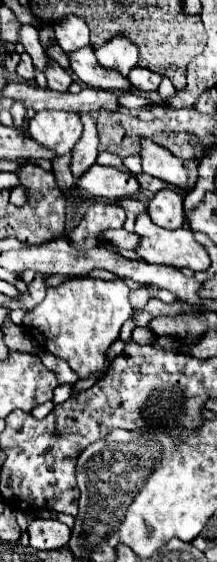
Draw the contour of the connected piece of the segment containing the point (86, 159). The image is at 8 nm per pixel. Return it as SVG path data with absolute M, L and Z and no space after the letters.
M81 113L81 121L83 121L83 135L71 153L71 171L75 177L85 173L85 169L89 169L89 165L95 163L95 157L99 153L97 151L99 137L97 137L95 117L91 113Z

